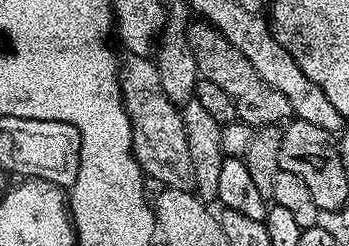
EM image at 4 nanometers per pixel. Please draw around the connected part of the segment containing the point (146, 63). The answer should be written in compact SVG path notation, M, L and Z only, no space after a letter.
M126 55L120 65L119 75L121 77L121 97L133 127L133 153L142 172L150 181L158 180L165 188L193 192L197 183L193 173L191 150L187 144L187 130L183 126L181 117L181 108L173 104L171 98L167 98L167 93L163 91L163 82L159 82L159 70L156 63L143 56Z

